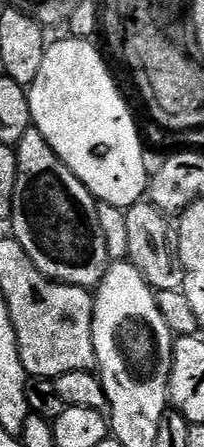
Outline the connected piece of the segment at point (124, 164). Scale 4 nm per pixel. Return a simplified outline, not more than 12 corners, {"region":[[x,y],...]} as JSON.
{"region":[[95,41],[45,48],[34,128],[96,202],[144,200],[145,144]]}

